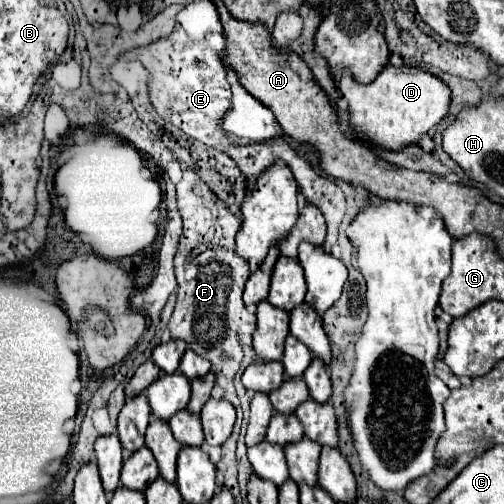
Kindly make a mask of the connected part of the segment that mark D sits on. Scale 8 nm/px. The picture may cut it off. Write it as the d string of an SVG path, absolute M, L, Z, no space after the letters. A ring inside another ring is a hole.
M388 64L370 84L358 84L344 74L338 88L348 100L350 128L360 140L384 150L402 150L416 144L424 134L432 132L450 110L450 88L436 76L406 66L394 68Z

